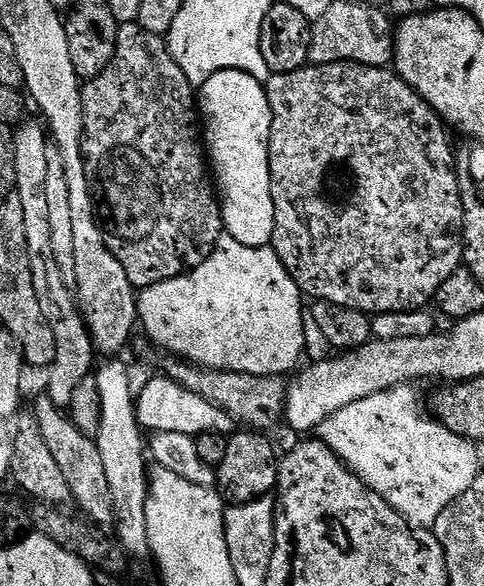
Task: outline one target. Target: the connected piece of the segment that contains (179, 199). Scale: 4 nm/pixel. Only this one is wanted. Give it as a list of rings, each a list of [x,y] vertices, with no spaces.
[[[136,21],[122,23],[117,28],[117,48],[115,57],[103,73],[88,80],[81,88],[83,101],[83,137],[81,138],[81,156],[85,159],[85,172],[89,178],[89,190],[93,192],[93,201],[101,230],[105,233],[105,244],[111,253],[123,265],[123,273],[131,281],[134,289],[154,287],[163,281],[171,281],[185,274],[187,269],[203,265],[209,254],[216,249],[223,237],[225,223],[221,219],[221,200],[211,174],[207,158],[207,148],[203,142],[203,120],[199,114],[199,95],[191,81],[187,81],[187,73],[179,69],[175,57],[169,52],[166,40],[155,33],[147,33]]]

